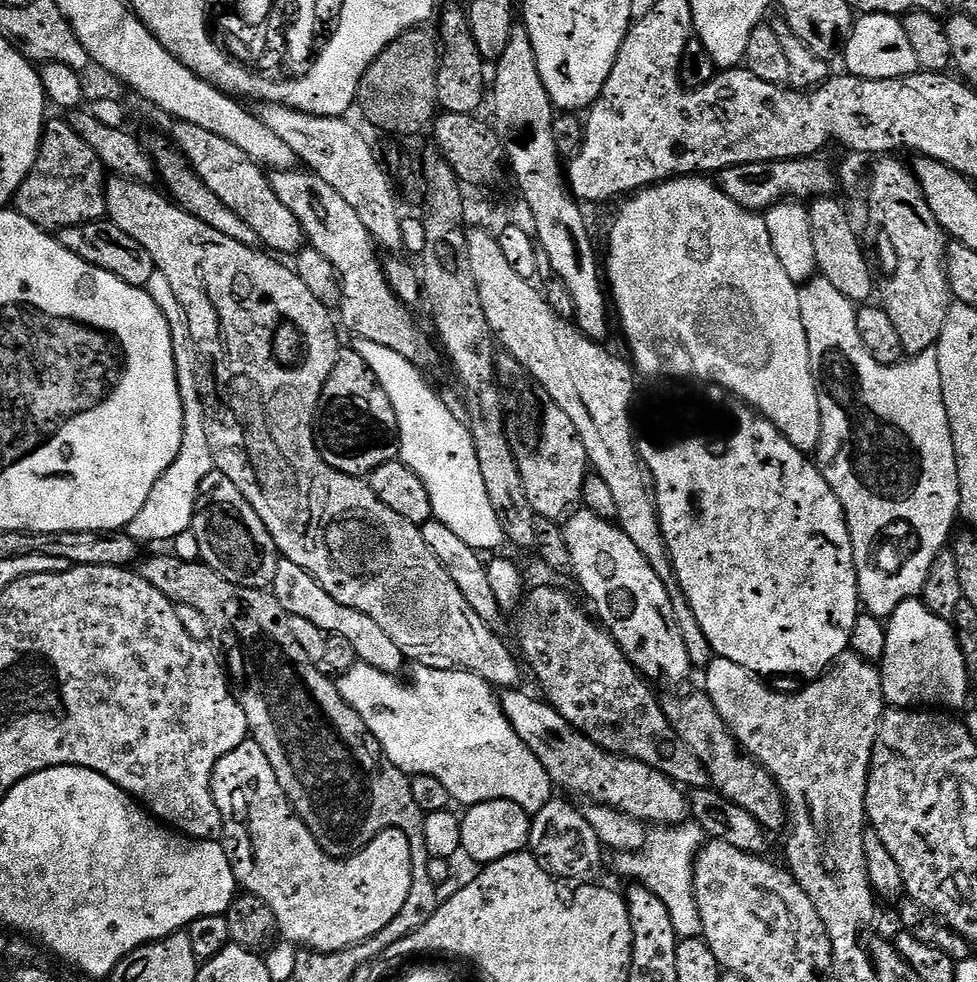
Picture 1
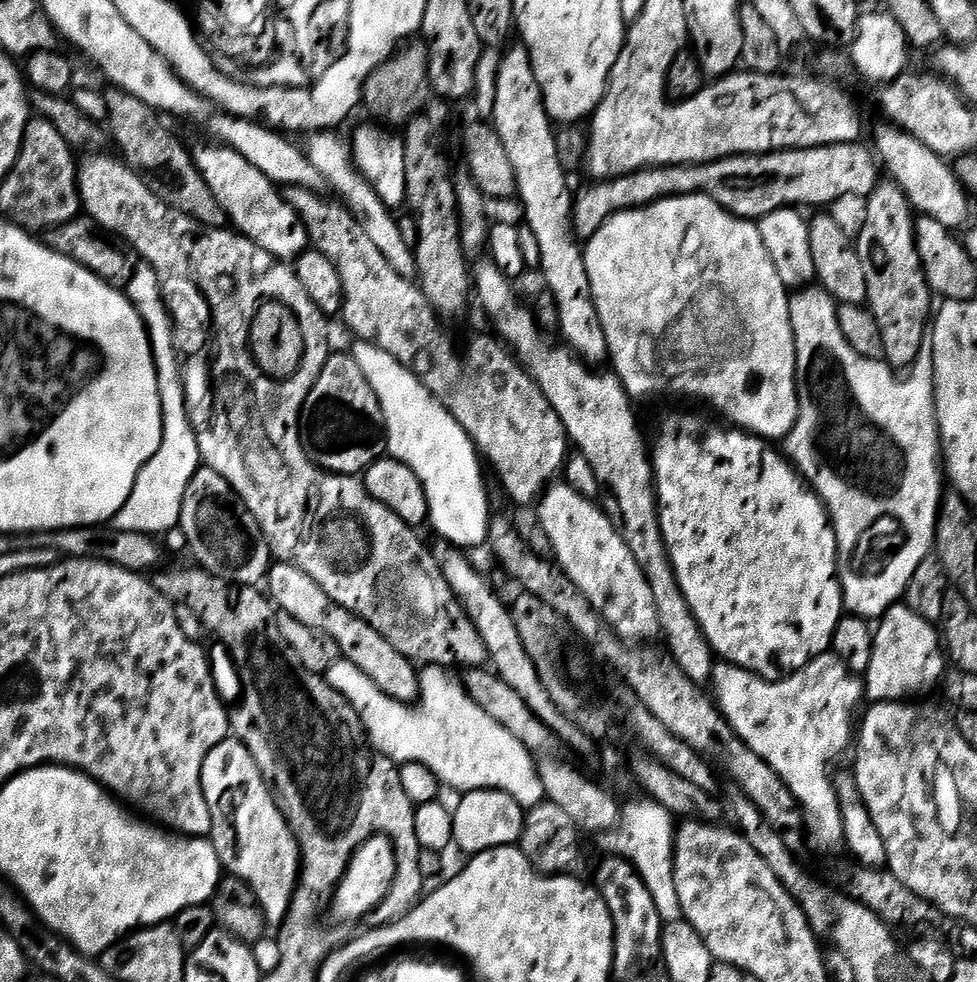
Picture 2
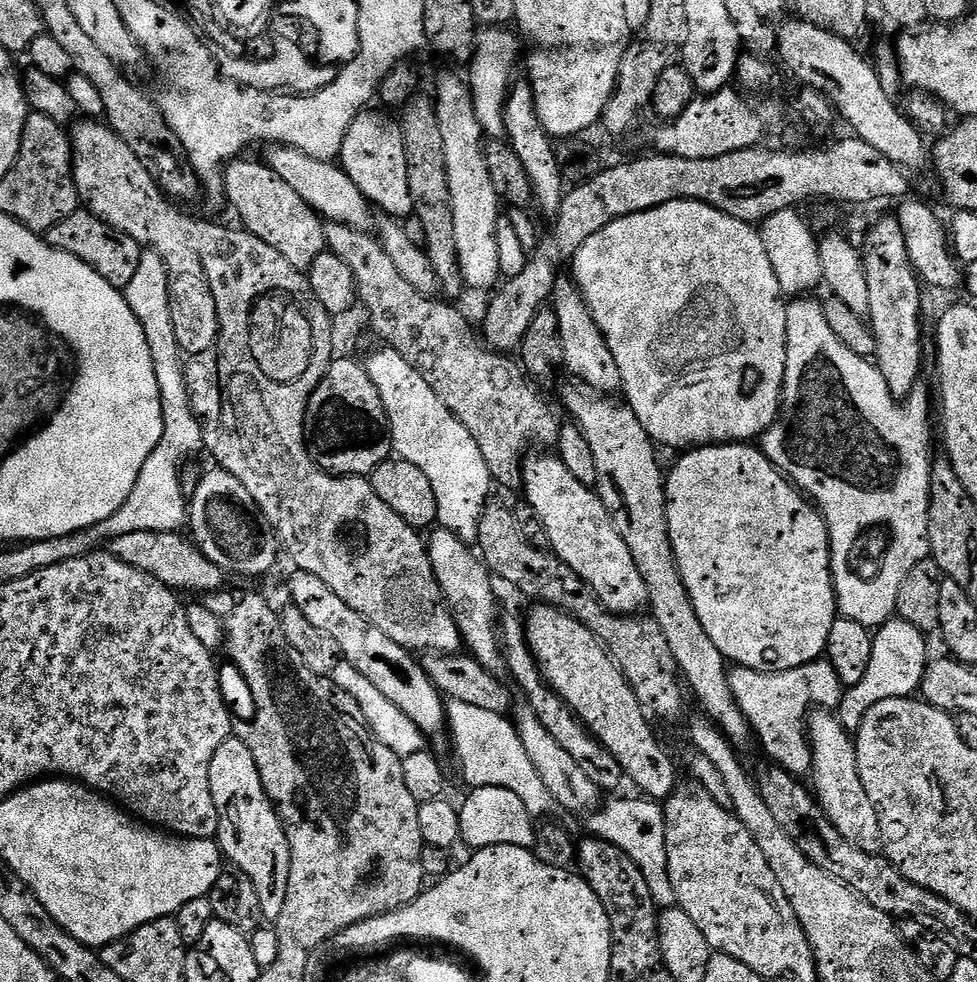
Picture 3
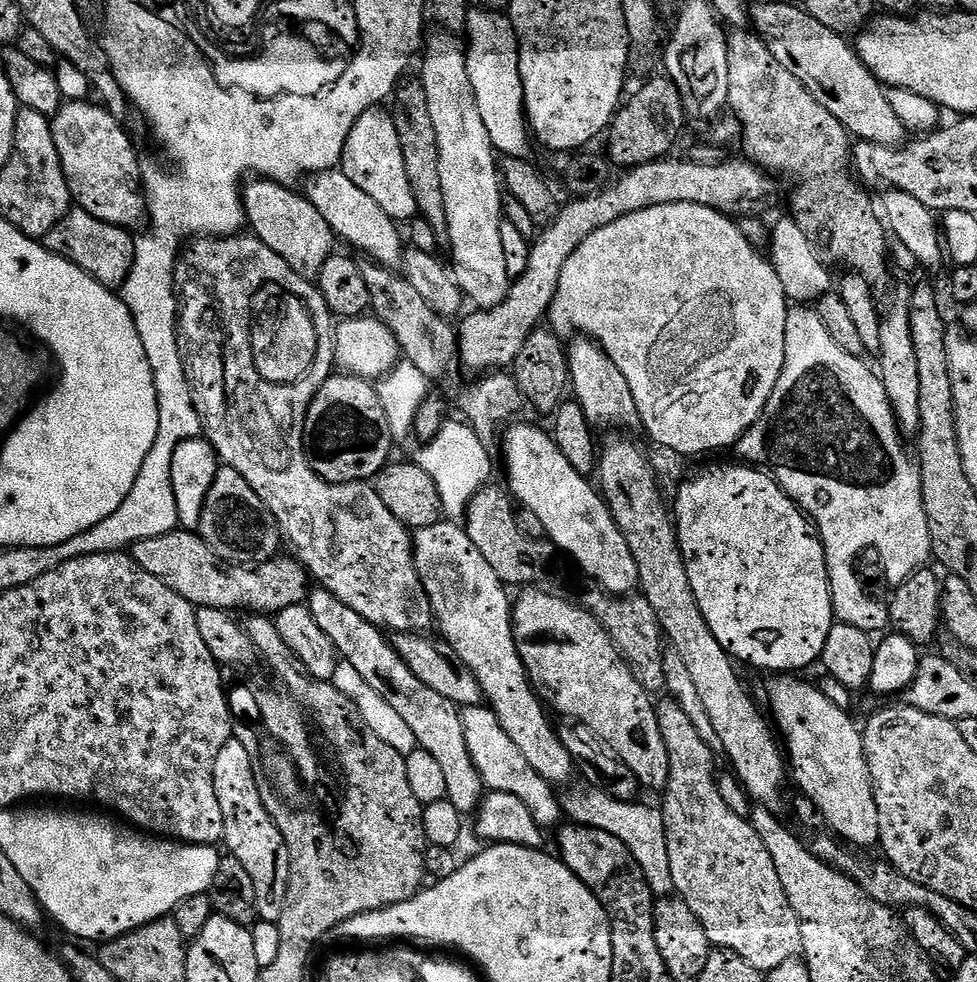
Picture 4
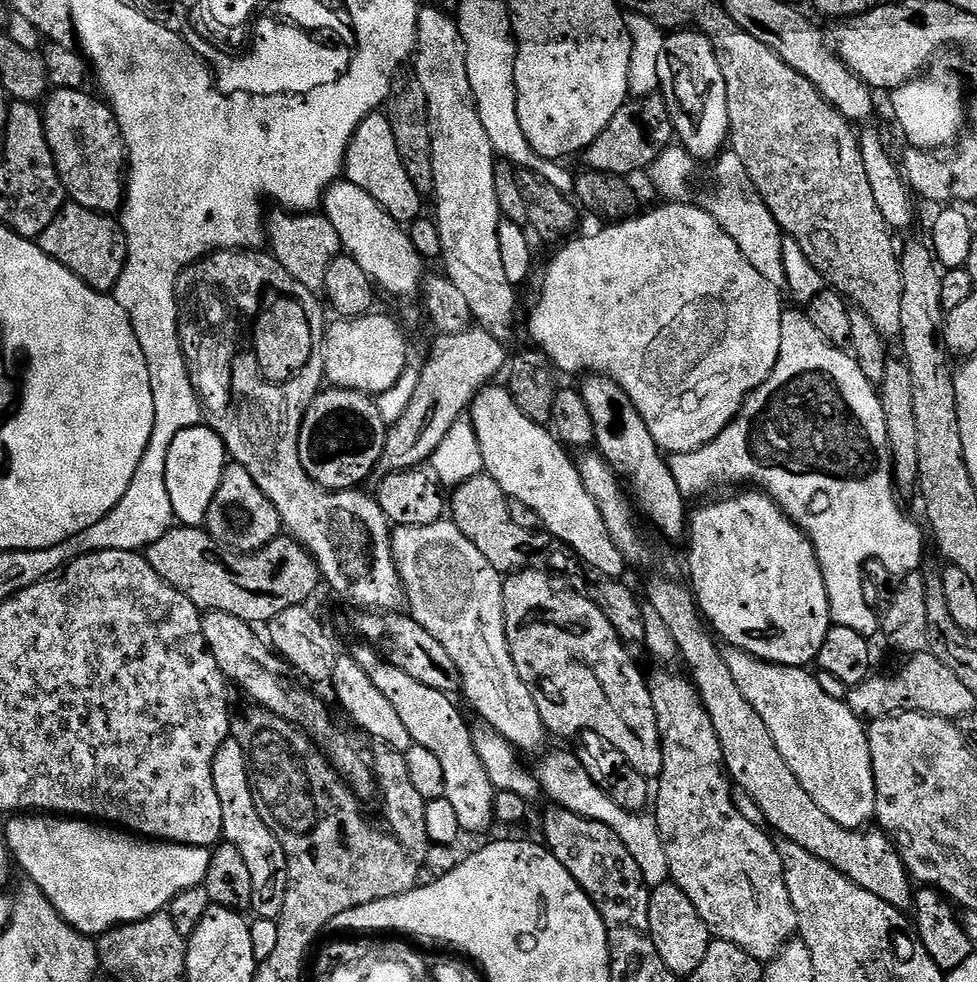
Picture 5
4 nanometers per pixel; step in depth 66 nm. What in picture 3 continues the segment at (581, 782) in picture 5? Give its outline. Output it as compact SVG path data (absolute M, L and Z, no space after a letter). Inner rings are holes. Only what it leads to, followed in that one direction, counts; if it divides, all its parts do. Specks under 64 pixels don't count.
M622 798L612 801L605 808L597 809L588 817L589 832L595 839L618 846L642 870L650 894L659 909L677 905L673 883L669 878L669 864L666 858L665 816L663 807L650 798Z

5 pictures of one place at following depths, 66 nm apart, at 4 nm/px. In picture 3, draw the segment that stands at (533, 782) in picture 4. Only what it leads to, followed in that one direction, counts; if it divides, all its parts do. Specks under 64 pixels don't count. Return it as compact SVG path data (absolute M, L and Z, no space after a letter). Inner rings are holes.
M451 701L446 708L448 732L459 758L462 774L471 787L501 786L513 790L522 802L526 803L527 812L533 819L540 819L556 803L553 796L542 783L530 756L522 746L521 738L515 725L505 716L491 714L469 703Z

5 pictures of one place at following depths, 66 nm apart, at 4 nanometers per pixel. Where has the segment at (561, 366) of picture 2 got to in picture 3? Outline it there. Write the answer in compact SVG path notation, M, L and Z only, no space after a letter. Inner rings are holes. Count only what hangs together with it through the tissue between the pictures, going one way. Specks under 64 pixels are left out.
M588 390L580 392L568 392L564 396L564 404L568 407L571 419L582 430L586 442L590 442L590 451L594 454L594 463L598 470L598 478L594 485L594 491L600 501L606 506L618 534L622 534L622 542L630 550L634 558L634 566L638 566L638 574L642 574L642 582L648 587L648 608L652 619L662 626L662 634L666 634L666 642L670 646L670 654L680 667L683 683L696 695L696 700L701 704L703 715L707 716L713 724L719 728L721 735L729 744L737 750L743 750L748 743L753 743L754 737L748 719L742 714L734 694L730 690L728 674L729 665L724 655L710 642L710 634L706 634L706 626L698 622L698 614L694 610L694 602L690 602L690 594L682 582L682 574L678 570L676 555L670 542L670 530L668 529L668 503L666 502L666 472L660 469L656 461L657 445L646 434L642 422L629 408L627 403L616 401L604 394L593 394Z

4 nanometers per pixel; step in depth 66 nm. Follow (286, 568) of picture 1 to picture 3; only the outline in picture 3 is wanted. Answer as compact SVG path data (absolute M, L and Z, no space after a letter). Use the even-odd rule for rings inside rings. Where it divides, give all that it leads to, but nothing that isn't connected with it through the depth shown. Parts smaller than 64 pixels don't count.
M299 570L293 573L292 581L288 584L288 592L292 595L291 603L300 608L302 614L306 614L307 620L317 630L330 634L330 638L338 642L340 655L347 664L354 666L354 670L358 670L358 674L368 679L384 697L390 698L390 702L394 702L394 706L398 706L398 710L402 710L402 714L406 714L406 718L410 718L410 722L414 722L414 726L418 726L425 737L432 738L440 731L444 732L446 700L434 682L430 682L423 663L407 648L386 638L378 626L366 622L358 610L350 610L350 606L346 606L346 602L342 602L342 598L338 598L338 594L334 594L326 582L322 582L322 578L314 578L314 574Z

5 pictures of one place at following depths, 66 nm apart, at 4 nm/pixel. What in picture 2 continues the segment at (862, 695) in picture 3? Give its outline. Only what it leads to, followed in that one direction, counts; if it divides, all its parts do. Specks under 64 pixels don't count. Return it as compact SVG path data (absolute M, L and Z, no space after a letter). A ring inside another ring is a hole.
M901 602L889 608L879 621L872 641L872 657L868 671L863 673L862 683L867 699L872 702L904 702L909 698L920 698L923 692L939 685L946 675L946 652L942 647L942 636L937 625L926 620L908 608L907 603Z

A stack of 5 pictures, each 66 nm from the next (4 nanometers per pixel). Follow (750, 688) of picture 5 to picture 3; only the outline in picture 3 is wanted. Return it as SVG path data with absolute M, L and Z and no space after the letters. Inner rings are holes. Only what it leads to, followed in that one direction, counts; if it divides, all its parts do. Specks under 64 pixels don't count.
M815 711L810 718L809 744L812 746L812 771L810 779L813 793L823 815L831 822L846 842L853 843L858 850L877 855L883 851L881 827L878 826L877 811L870 802L866 788L857 770L856 746L851 733L845 731L839 719L829 711Z

